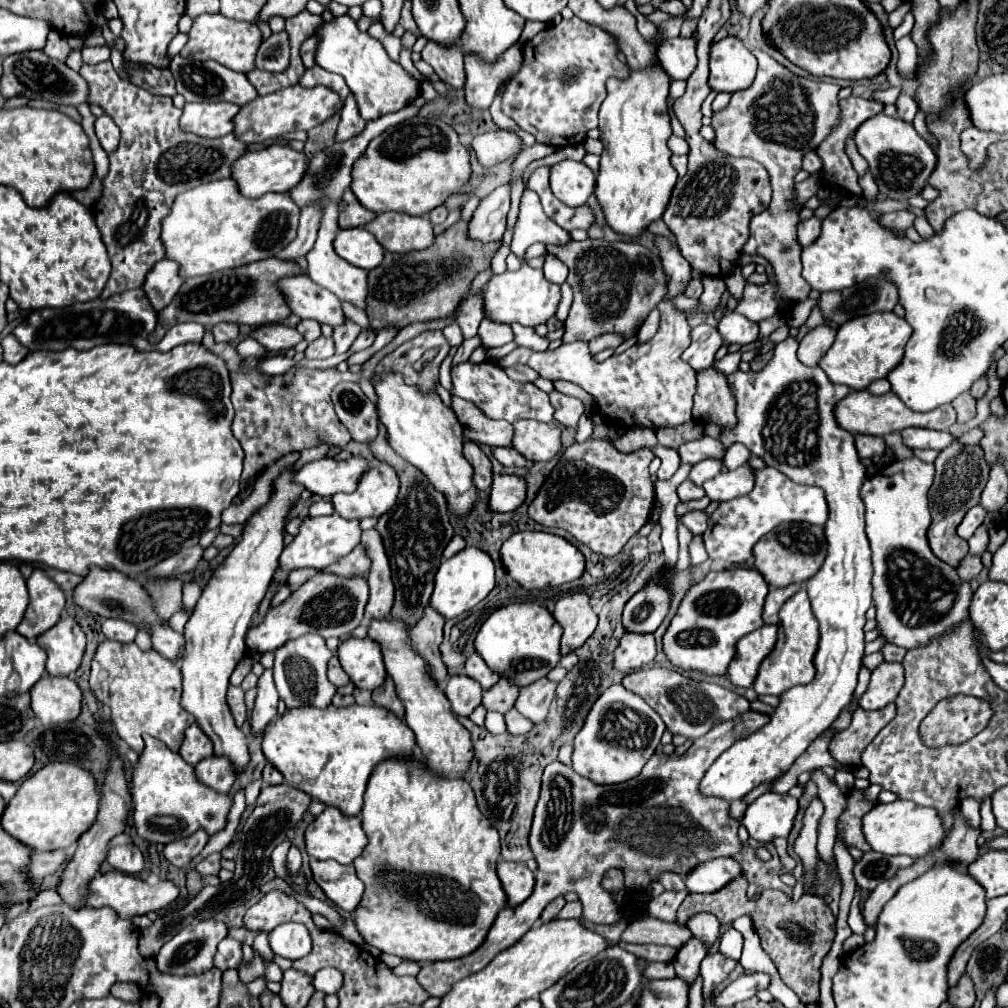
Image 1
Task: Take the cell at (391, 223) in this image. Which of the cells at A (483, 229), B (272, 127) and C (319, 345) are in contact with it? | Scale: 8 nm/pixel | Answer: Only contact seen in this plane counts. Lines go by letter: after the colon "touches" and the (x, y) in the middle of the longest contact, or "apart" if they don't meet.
A: apart
B: apart
C: apart

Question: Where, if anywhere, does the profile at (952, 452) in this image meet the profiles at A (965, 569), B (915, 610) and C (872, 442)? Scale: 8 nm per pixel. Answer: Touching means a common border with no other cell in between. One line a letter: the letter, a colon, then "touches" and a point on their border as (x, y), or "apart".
A: touches (960, 560)
B: touches (931, 523)
C: apart

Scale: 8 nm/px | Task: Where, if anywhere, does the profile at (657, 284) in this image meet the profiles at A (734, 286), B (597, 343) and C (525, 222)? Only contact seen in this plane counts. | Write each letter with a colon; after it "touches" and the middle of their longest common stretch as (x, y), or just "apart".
A: apart
B: touches (607, 332)
C: touches (559, 246)

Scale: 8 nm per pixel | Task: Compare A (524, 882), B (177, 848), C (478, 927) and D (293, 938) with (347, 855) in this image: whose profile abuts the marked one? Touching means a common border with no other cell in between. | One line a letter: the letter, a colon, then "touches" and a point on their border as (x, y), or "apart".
A: apart
B: apart
C: touches (366, 837)
D: apart

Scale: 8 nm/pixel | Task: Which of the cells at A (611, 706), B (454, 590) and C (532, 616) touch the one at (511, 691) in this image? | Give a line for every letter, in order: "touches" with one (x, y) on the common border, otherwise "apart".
A: apart
B: apart
C: touches (510, 681)

